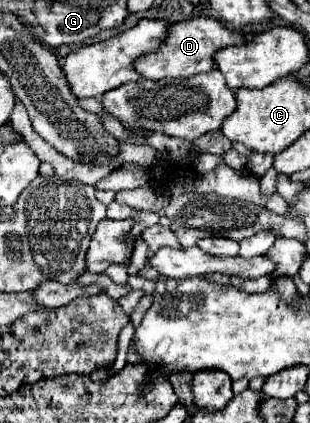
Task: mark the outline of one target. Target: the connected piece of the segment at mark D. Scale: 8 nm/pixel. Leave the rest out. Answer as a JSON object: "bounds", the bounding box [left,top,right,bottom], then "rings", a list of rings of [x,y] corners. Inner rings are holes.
{"bounds":[135,16,245,80],"rings":[[[199,16],[199,18],[189,18],[183,22],[175,22],[169,28],[171,34],[167,34],[165,44],[155,54],[149,54],[145,58],[139,58],[135,62],[137,72],[149,80],[161,80],[161,78],[191,78],[203,72],[215,70],[215,52],[229,48],[229,46],[239,46],[245,44],[245,36],[239,32],[233,32],[229,28],[223,28],[223,24],[215,18]]]}

